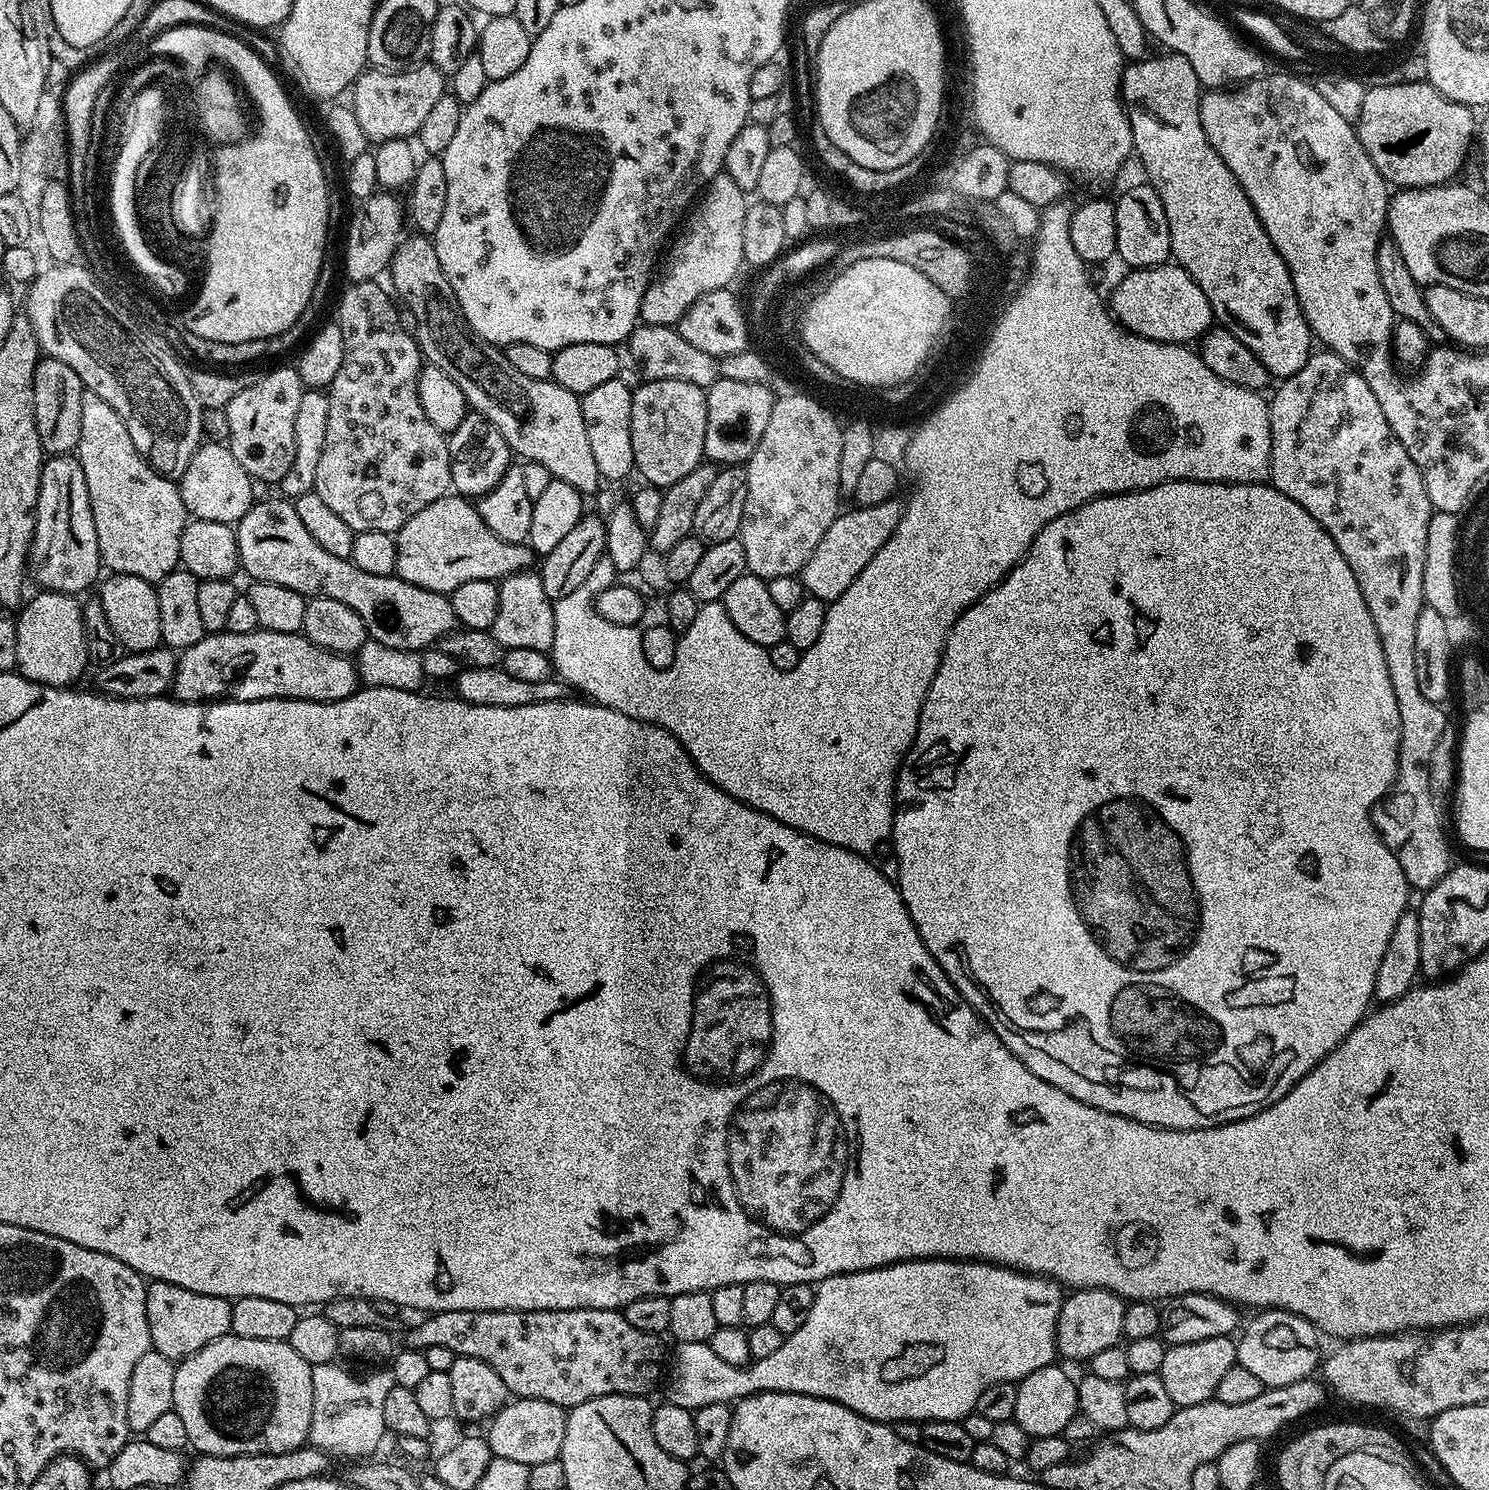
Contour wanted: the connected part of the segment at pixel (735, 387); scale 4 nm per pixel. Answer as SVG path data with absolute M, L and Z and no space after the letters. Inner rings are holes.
M718 378L708 389L706 398L706 438L704 454L717 466L743 465L762 442L762 433L770 423L777 397L764 382L734 382Z

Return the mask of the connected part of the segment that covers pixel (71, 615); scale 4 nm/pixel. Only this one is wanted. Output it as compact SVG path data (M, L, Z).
M40 590L37 593L32 601L29 599L19 609L15 617L18 638L16 668L21 676L39 684L67 688L75 685L76 679L90 668L84 610L81 601L76 601L79 599L71 592Z

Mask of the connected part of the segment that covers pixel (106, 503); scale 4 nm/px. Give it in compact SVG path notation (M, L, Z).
M87 390L82 394L82 434L78 459L82 474L86 474L86 490L90 494L90 510L94 514L94 530L98 534L103 567L112 574L134 574L134 578L153 582L162 581L166 574L176 571L180 564L182 530L190 519L177 481L169 480L150 467L147 460L138 454L134 442L130 442L130 434L122 418L118 418L114 406L102 402L98 394Z

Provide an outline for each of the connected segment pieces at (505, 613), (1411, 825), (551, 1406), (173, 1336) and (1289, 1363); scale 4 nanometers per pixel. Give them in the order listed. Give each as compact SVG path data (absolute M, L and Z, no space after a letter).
M539 571L515 572L499 581L498 618L494 618L491 634L505 650L523 648L548 652L554 642L554 601L542 586Z
M1316 350L1313 351L1312 355L1308 357L1306 366L1302 366L1302 370L1298 370L1298 374L1287 377L1283 381L1284 384L1276 392L1276 397L1271 397L1268 413L1270 414L1270 434L1272 435L1272 470L1270 473L1270 483L1273 488L1277 488L1282 494L1286 494L1286 498L1294 498L1294 502L1298 502L1298 506L1302 506L1302 510L1306 510L1310 514L1310 518L1314 518L1314 522L1318 522L1318 526L1322 526L1322 530L1326 530L1330 534L1330 538L1334 538L1334 542L1338 546L1338 550L1342 550L1342 558L1346 558L1346 562L1350 565L1350 570L1354 570L1354 578L1358 578L1358 586L1362 590L1362 594L1366 598L1366 606L1370 610L1370 618L1374 618L1374 626L1378 630L1378 638L1382 642L1382 654L1386 654L1386 668L1390 670L1390 686L1394 686L1394 699L1398 701L1398 718L1400 719L1400 753L1398 754L1398 770L1396 771L1396 781L1392 784L1391 789L1387 797L1380 801L1378 807L1373 811L1372 823L1376 825L1376 831L1384 837L1384 845L1389 848L1394 854L1394 858L1398 858L1398 862L1402 866L1402 874L1406 874L1406 882L1408 883L1409 889L1416 890L1427 890L1433 888L1440 879L1445 876L1448 872L1448 869L1453 867L1454 859L1452 860L1452 852L1448 849L1448 836L1444 833L1444 820L1440 817L1440 812L1436 809L1436 804L1432 801L1432 792L1434 793L1434 785L1431 780L1431 759L1434 757L1435 747L1438 746L1439 739L1442 738L1442 734L1447 728L1450 727L1450 716L1446 713L1445 709L1439 704L1430 702L1430 698L1425 698L1422 694L1422 690L1418 686L1418 665L1414 659L1414 637L1418 630L1418 614L1420 611L1425 608L1424 603L1424 567L1426 566L1426 536L1430 530L1430 518L1434 511L1430 498L1426 492L1426 486L1424 485L1424 479L1422 474L1418 470L1418 466L1414 466L1414 458L1410 458L1410 454L1406 454L1406 446L1402 446L1402 442L1398 442L1398 438L1394 434L1394 430L1390 430L1390 422L1386 422L1386 414L1382 414L1382 406L1378 402L1378 398L1374 398L1374 390L1370 390L1370 386L1366 382L1366 378L1362 378L1362 374L1359 370L1352 367L1344 361L1342 357L1333 352L1327 350Z
M512 1398L487 1421L486 1439L493 1456L498 1458L510 1458L513 1462L529 1466L538 1462L550 1462L557 1459L562 1450L567 1417L567 1411L554 1402L538 1398Z
M161 1280L149 1283L146 1294L146 1314L150 1326L152 1348L168 1360L179 1362L202 1350L210 1342L229 1335L232 1330L232 1305L225 1297L198 1294L182 1286Z
M1269 1308L1253 1316L1256 1317L1249 1322L1248 1329L1239 1333L1236 1346L1237 1361L1250 1370L1250 1374L1256 1375L1265 1386L1277 1388L1309 1379L1315 1368L1317 1371L1322 1360L1322 1336L1310 1321L1293 1312L1284 1312L1281 1308Z

